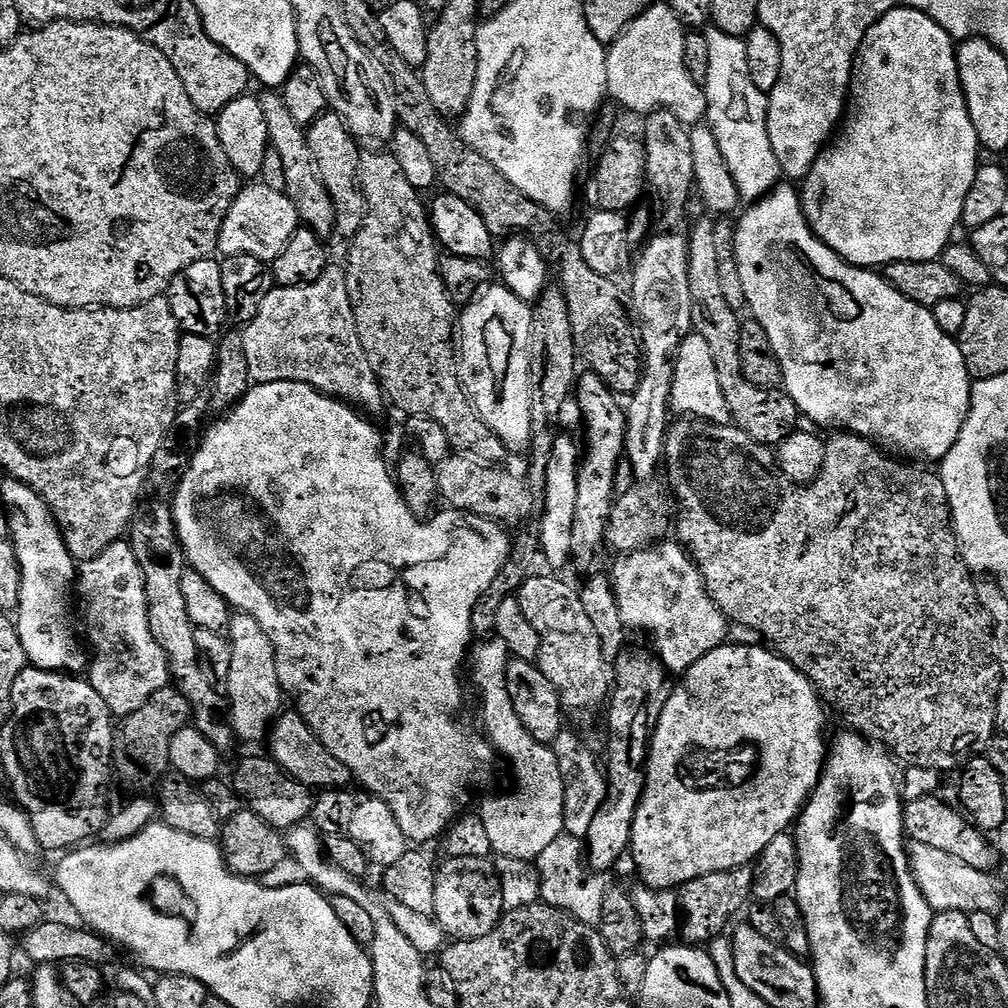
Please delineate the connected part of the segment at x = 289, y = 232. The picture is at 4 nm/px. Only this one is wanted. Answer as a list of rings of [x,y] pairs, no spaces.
[[[261,182],[245,185],[230,206],[220,231],[219,251],[224,256],[253,256],[265,262],[275,260],[288,245],[288,238],[296,233],[296,208],[287,194],[274,192]]]

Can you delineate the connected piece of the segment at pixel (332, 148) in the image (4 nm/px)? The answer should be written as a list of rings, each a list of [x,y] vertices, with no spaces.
[[[331,110],[319,116],[313,124],[307,125],[310,150],[314,150],[314,162],[320,172],[320,184],[328,191],[327,199],[336,210],[334,232],[345,236],[350,242],[358,234],[364,221],[364,193],[360,191],[360,153],[358,141],[348,128],[348,123]]]

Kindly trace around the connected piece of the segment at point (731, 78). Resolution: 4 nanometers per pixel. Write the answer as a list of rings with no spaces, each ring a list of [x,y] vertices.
[[[715,26],[709,27],[707,32],[708,84],[703,85],[708,96],[706,124],[717,138],[741,201],[755,202],[768,195],[782,180],[780,163],[774,154],[774,146],[770,146],[768,97],[750,82],[744,40],[730,37]]]

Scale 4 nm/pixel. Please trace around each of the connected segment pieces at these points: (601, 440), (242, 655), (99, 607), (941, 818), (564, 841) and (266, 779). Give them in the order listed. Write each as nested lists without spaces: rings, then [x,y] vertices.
[[[586,372],[586,375],[583,373],[577,379],[577,398],[584,416],[588,452],[586,448],[586,459],[581,461],[578,469],[578,503],[572,528],[572,566],[580,572],[590,574],[595,571],[596,554],[605,541],[604,536],[616,496],[614,484],[618,462],[623,459],[625,453],[626,413],[623,405],[618,404],[619,399],[612,390],[602,385],[593,372]]]
[[[237,611],[232,617],[226,633],[232,646],[230,654],[230,678],[226,693],[226,715],[232,721],[237,741],[260,740],[269,735],[277,716],[282,711],[280,703],[286,700],[286,693],[280,687],[276,648],[270,642],[266,630],[250,614]]]
[[[127,539],[117,540],[106,546],[98,558],[79,565],[78,600],[84,603],[84,624],[88,627],[90,663],[86,679],[102,694],[102,702],[106,702],[113,717],[128,716],[170,684],[170,673],[166,654],[158,646],[154,630],[150,630],[142,566],[138,566],[138,558]]]
[[[930,795],[910,801],[904,805],[904,830],[912,844],[935,846],[946,854],[954,854],[966,862],[966,866],[974,866],[980,872],[991,873],[995,864],[1001,863],[1000,853],[996,851],[993,841],[964,814],[959,807],[951,808],[939,800],[939,795]]]
[[[563,833],[534,861],[540,880],[539,899],[593,926],[599,925],[602,901],[610,887],[609,875],[593,871],[586,861],[583,839]]]
[[[248,756],[236,768],[232,784],[238,795],[244,799],[243,807],[258,814],[271,828],[287,830],[297,828],[311,817],[314,801],[313,789],[307,788],[294,777],[286,775],[276,761],[264,756]]]

